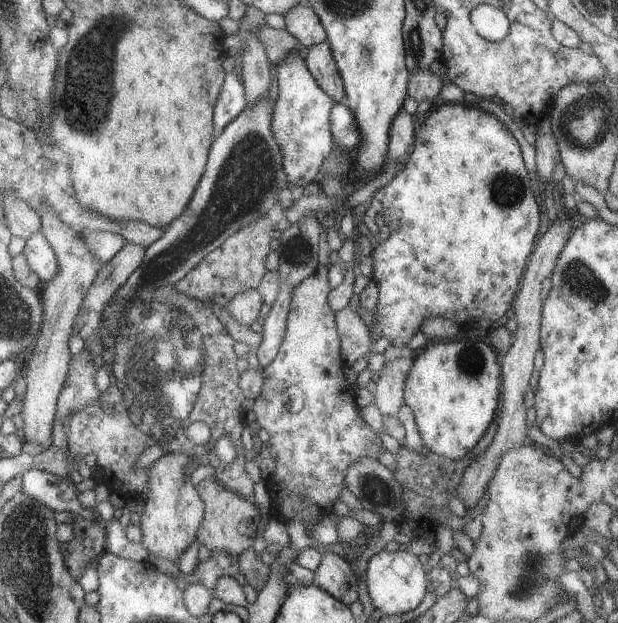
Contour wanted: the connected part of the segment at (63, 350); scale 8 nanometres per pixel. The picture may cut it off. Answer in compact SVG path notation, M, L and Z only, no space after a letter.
M42 202L39 217L41 220L44 240L52 248L56 256L56 272L46 282L42 292L38 292L42 305L43 320L39 328L38 340L27 360L24 373L26 389L24 402L19 416L23 420L23 440L38 442L40 446L48 448L53 441L52 427L55 419L57 396L60 394L62 383L68 372L70 352L68 351L68 338L72 334L72 326L76 321L80 304L84 300L86 290L94 282L101 262L96 260L86 244L78 238L80 227L69 227L60 222L60 217L46 202Z

